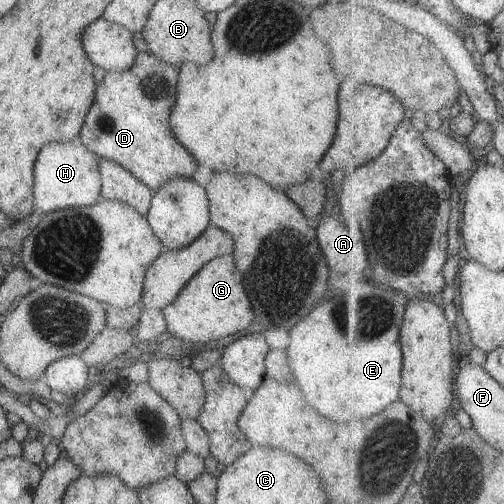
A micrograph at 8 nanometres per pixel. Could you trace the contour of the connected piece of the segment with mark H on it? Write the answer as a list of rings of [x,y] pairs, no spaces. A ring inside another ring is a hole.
[[[78,137],[66,143],[45,144],[35,160],[33,212],[45,214],[52,210],[84,207],[98,202],[101,199],[99,159],[96,154],[83,146]]]

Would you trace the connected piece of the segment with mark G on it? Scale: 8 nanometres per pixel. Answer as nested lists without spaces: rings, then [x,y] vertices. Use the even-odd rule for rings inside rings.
[[[231,255],[207,261],[179,291],[175,300],[161,310],[166,332],[191,344],[205,344],[235,332],[241,332],[253,322],[251,303],[244,293],[242,276]]]

